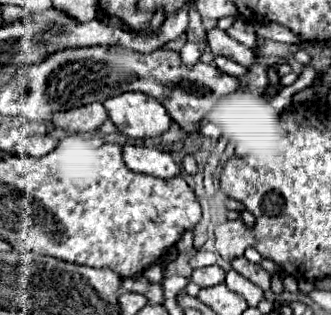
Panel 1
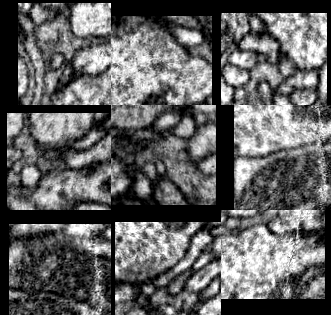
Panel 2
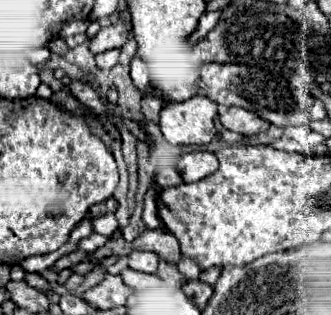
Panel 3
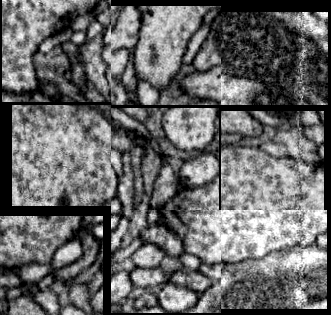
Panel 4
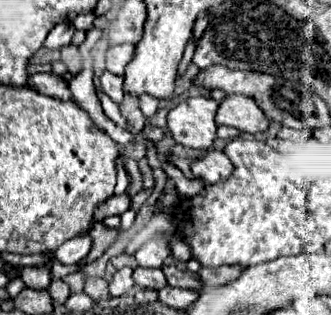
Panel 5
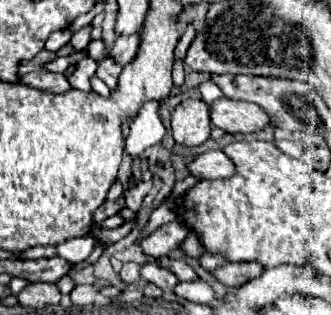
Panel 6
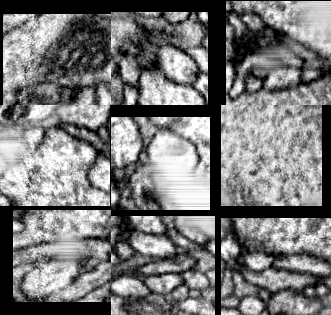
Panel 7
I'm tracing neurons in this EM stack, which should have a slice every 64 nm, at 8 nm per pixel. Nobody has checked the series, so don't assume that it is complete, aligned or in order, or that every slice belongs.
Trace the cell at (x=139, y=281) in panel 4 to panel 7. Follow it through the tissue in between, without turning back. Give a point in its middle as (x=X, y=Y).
(x=163, y=284)

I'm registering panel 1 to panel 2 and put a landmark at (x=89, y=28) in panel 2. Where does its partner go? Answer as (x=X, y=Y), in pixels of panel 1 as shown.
(x=150, y=130)

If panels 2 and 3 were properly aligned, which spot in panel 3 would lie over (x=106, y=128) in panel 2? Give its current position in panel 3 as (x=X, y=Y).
(x=210, y=22)

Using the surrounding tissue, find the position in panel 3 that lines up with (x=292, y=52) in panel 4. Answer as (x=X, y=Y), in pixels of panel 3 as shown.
(x=294, y=42)

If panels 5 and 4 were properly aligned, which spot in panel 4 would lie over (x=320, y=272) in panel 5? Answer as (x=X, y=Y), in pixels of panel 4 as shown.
(x=312, y=267)

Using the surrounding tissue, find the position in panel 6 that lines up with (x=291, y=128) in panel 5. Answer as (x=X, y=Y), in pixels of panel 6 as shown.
(x=296, y=131)

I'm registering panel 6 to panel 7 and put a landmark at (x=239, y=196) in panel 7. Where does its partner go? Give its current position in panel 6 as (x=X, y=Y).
(x=79, y=203)

